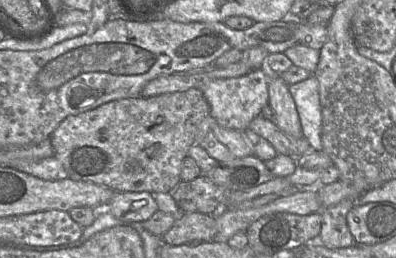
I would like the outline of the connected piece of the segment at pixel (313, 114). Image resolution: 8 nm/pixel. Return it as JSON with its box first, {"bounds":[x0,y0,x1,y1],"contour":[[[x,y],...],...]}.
{"bounds":[289,74,323,151],"contour":[[[314,74],[298,83],[289,85],[301,122],[304,137],[311,150],[323,151],[321,140],[322,111],[319,82]]]}

